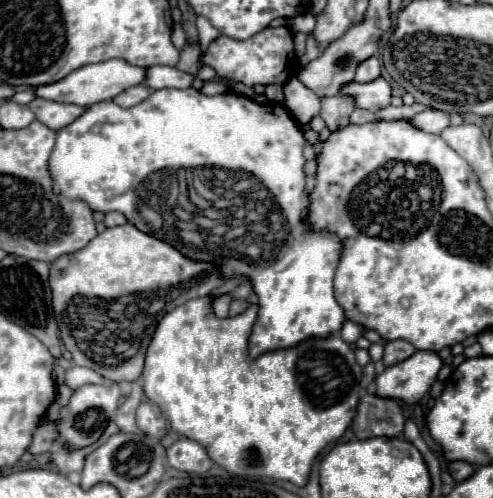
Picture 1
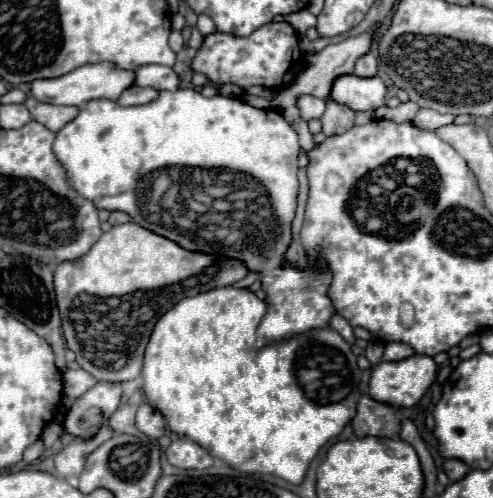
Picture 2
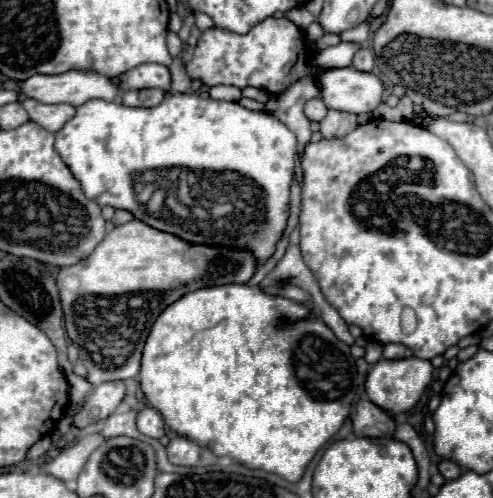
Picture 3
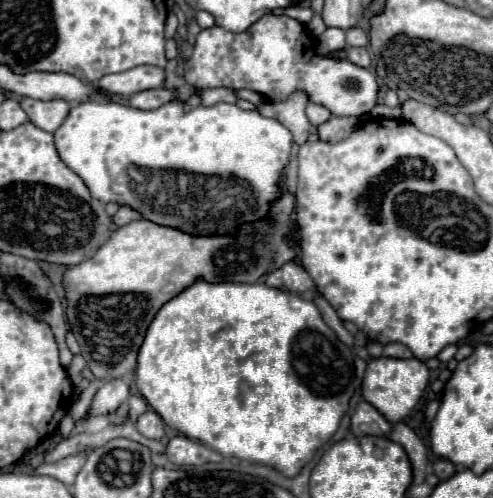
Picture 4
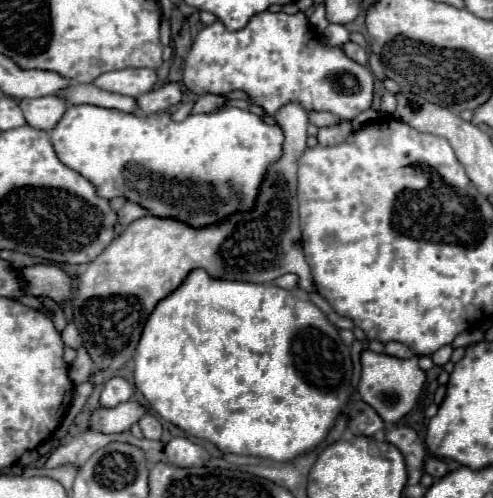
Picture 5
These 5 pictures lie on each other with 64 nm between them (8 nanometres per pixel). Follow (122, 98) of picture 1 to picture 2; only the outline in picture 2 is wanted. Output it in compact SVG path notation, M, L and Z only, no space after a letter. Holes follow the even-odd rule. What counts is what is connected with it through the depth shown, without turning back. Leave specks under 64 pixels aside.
M130 86L126 88L120 98L116 100L120 106L136 106L136 104L148 104L158 96L158 90L154 88L142 88L142 86Z

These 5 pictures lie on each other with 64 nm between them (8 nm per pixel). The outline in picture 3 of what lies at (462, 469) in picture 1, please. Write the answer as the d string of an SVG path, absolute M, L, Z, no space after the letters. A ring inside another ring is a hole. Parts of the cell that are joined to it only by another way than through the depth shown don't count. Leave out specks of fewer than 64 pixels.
M442 460L442 462L438 464L438 470L440 470L440 474L442 474L446 480L456 480L456 476L462 474L462 468L460 468L456 462L452 462L452 460Z

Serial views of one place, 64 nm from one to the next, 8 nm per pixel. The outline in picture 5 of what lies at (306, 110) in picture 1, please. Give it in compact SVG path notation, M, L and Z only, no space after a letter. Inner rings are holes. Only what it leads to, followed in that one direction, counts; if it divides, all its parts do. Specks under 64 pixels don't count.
M310 110L308 112L308 120L314 124L314 126L330 126L330 124L336 124L338 118L334 118L330 112L316 112L316 110Z

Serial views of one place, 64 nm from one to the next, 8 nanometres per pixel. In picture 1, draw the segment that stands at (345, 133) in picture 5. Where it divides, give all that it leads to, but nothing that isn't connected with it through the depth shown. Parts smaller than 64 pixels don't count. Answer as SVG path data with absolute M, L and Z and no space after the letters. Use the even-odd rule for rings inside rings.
M336 94L336 96L324 96L322 98L322 108L320 108L320 116L326 120L326 126L336 132L344 126L350 124L350 114L354 110L354 100L352 96L344 96L344 94Z

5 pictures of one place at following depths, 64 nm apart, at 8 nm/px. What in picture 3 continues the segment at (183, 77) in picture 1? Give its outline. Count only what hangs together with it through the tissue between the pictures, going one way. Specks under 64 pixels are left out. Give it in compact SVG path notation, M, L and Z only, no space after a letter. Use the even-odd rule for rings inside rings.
M142 64L136 66L122 76L116 78L122 84L122 90L140 90L140 88L160 88L160 90L170 90L172 78L168 66L162 64Z

